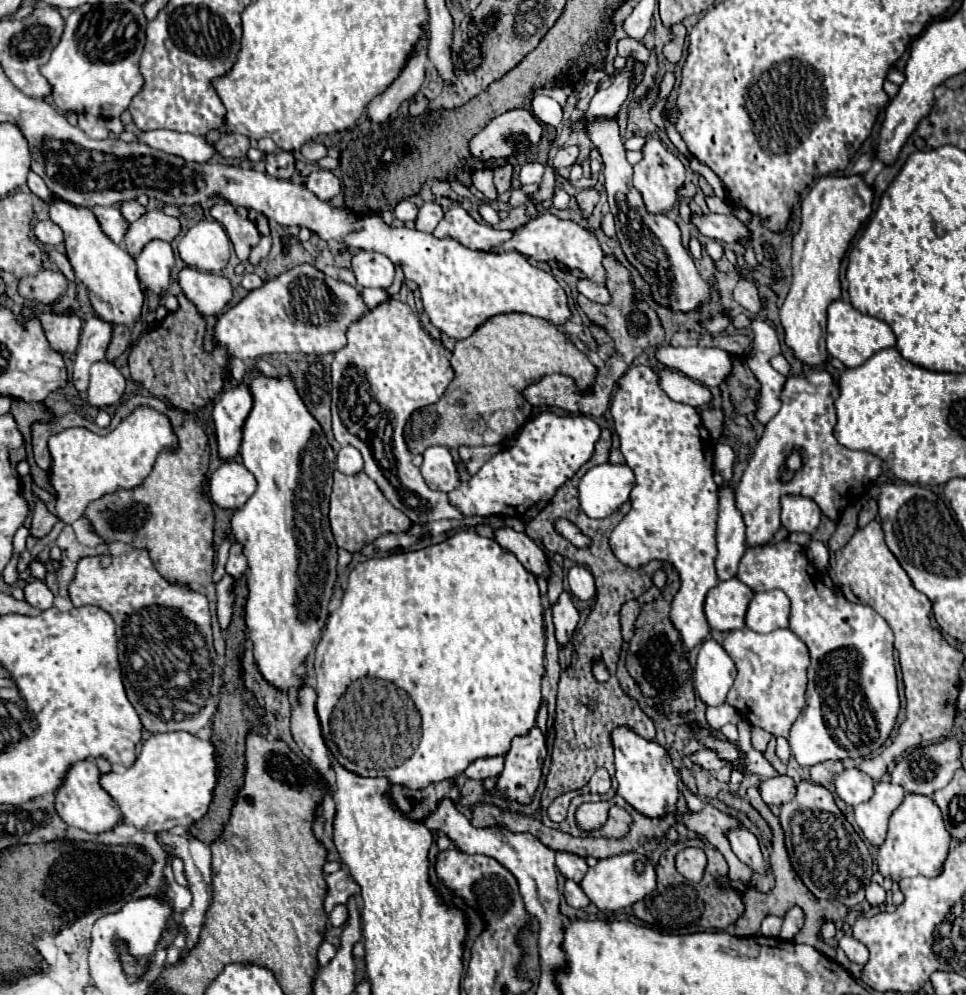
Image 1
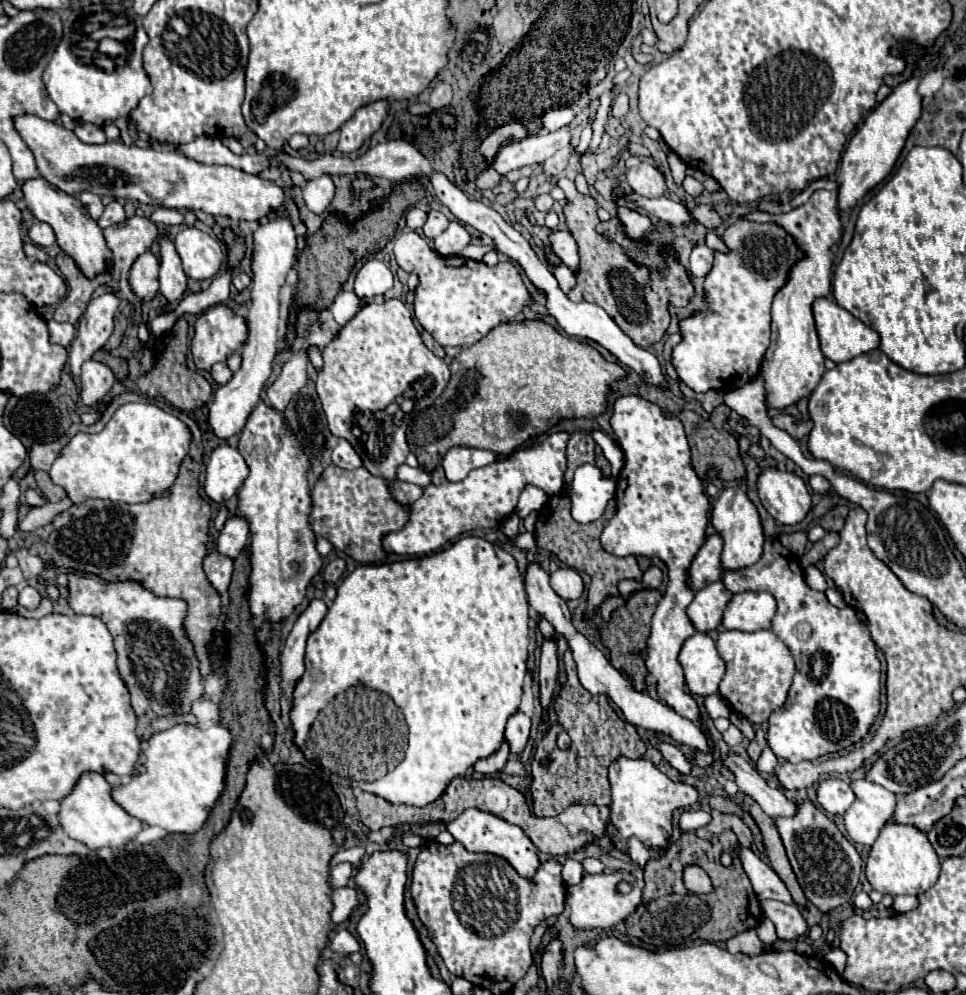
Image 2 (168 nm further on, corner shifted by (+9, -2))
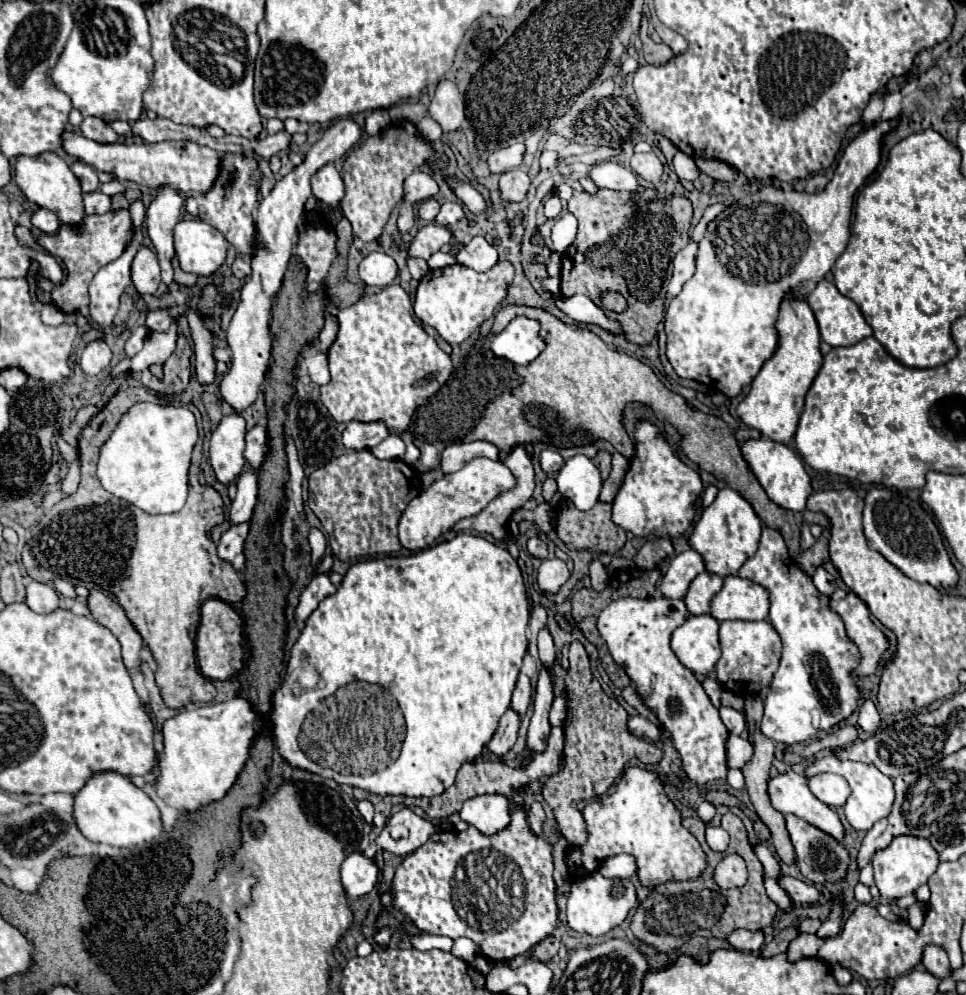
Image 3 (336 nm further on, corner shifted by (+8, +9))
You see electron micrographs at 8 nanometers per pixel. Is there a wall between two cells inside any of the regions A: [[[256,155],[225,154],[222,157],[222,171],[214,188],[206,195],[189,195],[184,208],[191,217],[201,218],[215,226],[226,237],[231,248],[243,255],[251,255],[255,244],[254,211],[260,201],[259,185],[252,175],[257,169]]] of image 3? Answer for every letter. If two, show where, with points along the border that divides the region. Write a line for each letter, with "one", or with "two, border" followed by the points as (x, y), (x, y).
A: one

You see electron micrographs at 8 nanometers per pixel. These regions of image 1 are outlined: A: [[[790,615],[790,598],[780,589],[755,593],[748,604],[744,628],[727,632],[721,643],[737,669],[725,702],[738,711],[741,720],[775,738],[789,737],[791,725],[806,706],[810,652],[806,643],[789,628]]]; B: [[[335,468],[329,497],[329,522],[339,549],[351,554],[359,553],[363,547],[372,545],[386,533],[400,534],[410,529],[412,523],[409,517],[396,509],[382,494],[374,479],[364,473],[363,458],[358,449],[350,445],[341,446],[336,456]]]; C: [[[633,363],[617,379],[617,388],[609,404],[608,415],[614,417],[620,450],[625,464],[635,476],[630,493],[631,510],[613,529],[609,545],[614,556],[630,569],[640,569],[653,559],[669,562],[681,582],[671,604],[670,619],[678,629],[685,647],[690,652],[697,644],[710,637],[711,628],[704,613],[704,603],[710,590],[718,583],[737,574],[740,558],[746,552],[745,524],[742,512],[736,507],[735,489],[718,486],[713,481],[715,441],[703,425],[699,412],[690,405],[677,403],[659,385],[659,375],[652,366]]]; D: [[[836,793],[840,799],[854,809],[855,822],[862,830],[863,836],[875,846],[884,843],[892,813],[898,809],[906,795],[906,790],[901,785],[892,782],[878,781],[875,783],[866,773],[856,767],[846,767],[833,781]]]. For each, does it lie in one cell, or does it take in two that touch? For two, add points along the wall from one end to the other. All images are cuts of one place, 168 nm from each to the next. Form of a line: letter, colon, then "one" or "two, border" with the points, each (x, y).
A: two, border (744, 626), (762, 633), (769, 632), (775, 628), (788, 628)
B: two, border (336, 469), (349, 475), (362, 470)
C: two, border (719, 487), (714, 534), (716, 543), (714, 567), (717, 577), (721, 581)
D: two, border (875, 783), (873, 795), (853, 807)

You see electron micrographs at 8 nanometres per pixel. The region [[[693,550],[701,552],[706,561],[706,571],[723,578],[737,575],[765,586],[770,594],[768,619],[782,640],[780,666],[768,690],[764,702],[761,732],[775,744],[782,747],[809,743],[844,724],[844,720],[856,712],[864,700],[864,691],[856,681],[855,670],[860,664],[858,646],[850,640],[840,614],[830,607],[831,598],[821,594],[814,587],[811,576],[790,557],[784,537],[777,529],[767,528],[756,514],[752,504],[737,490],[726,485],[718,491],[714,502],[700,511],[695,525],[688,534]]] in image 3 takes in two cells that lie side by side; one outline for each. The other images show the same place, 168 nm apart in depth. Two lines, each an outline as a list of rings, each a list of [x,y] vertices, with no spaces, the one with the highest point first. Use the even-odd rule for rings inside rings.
[[[726,485],[718,491],[714,502],[699,512],[695,525],[688,534],[688,542],[693,550],[701,552],[706,561],[706,571],[725,578],[737,575],[742,565],[758,551],[763,527],[752,504],[737,490]]]
[[[763,527],[758,551],[751,556],[737,576],[747,578],[762,586],[765,586],[770,594],[770,611],[768,619],[782,640],[782,656],[780,666],[774,676],[768,690],[768,696],[764,702],[761,732],[763,736],[770,738],[775,744],[782,747],[795,744],[809,743],[827,734],[844,724],[844,720],[856,712],[864,700],[864,691],[856,681],[855,670],[860,664],[860,652],[858,646],[850,640],[846,627],[840,614],[830,607],[831,598],[821,594],[814,587],[811,576],[803,570],[790,557],[784,537],[777,529]]]

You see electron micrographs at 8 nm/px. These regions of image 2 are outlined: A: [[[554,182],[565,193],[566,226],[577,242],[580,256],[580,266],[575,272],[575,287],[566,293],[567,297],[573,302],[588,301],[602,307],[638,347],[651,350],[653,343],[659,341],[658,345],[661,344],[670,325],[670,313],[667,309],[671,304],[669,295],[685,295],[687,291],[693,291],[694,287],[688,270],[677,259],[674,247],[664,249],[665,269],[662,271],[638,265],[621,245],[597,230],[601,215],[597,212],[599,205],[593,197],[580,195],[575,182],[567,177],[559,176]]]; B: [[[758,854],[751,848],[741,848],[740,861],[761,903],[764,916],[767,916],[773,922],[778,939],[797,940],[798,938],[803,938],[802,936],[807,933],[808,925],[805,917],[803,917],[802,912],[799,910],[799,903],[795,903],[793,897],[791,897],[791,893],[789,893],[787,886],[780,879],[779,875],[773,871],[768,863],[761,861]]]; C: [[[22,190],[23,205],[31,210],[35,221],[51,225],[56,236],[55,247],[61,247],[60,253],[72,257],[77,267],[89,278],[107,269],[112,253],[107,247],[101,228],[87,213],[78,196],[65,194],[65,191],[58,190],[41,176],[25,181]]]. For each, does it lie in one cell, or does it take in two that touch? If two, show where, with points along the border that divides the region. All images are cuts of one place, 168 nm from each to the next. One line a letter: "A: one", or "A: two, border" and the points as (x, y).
A: one
B: two, border (760, 902), (771, 898), (794, 903)
C: one

